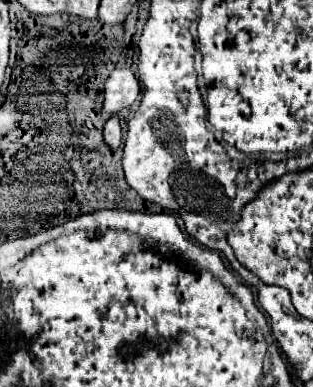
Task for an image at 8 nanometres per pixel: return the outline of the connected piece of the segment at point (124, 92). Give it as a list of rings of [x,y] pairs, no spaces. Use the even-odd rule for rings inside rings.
[[[115,69],[105,81],[103,111],[107,115],[119,115],[133,105],[133,101],[139,97],[139,91],[139,81],[131,69]]]

